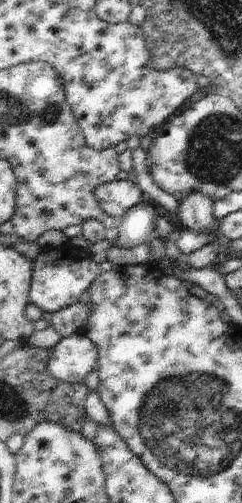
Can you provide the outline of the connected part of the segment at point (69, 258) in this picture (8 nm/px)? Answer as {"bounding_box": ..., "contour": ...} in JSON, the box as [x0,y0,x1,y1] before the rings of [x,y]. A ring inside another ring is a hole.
{"bounding_box":[31,245,103,313],"contour":[[[61,245],[57,249],[43,247],[41,255],[35,259],[35,275],[31,285],[31,303],[39,305],[43,311],[59,313],[71,305],[77,305],[81,295],[91,289],[91,281],[99,277],[103,271],[99,265],[91,261],[89,253],[83,253],[81,249],[73,249],[71,245]]]}

